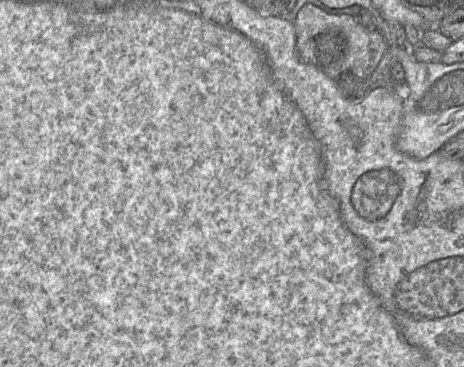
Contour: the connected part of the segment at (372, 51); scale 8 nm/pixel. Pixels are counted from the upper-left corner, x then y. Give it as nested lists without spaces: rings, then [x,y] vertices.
[[[305,4],[293,23],[299,57],[335,81],[348,72],[358,78],[368,77],[389,48],[385,38],[377,30],[365,29],[353,16],[329,14],[313,4]]]

